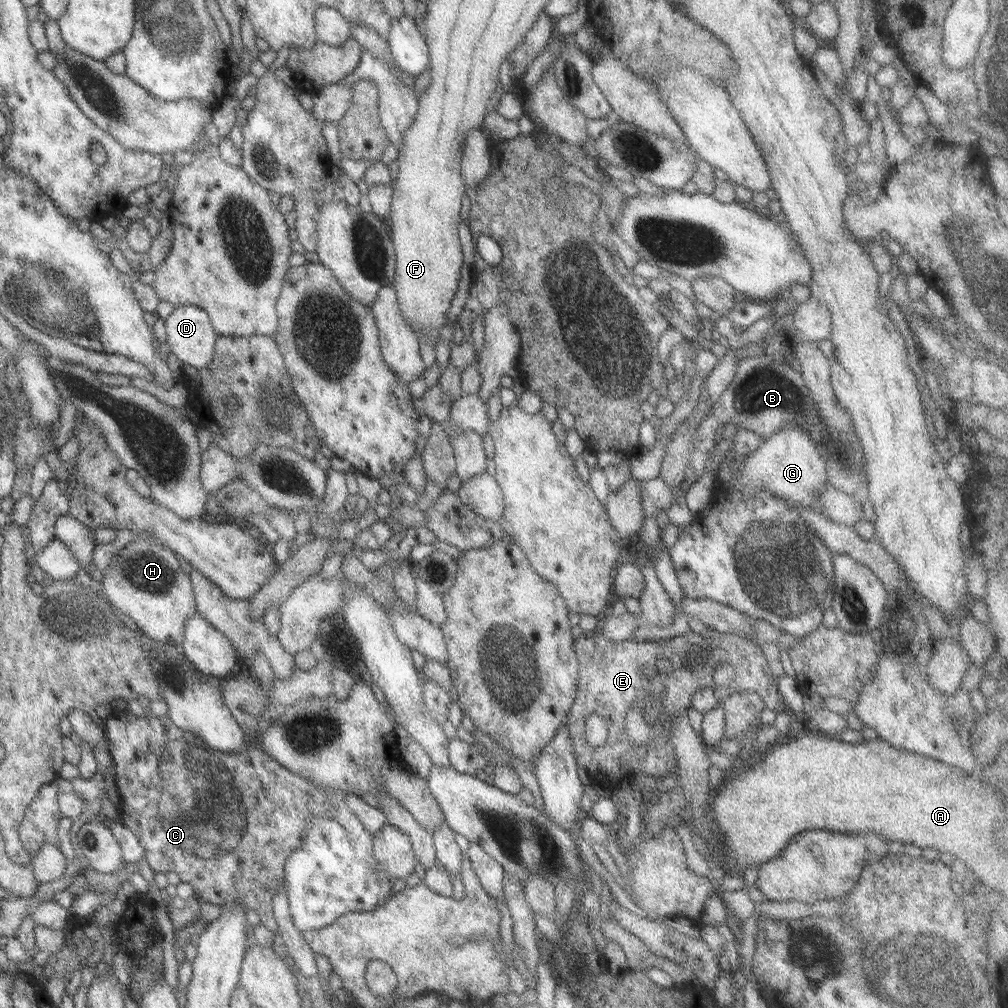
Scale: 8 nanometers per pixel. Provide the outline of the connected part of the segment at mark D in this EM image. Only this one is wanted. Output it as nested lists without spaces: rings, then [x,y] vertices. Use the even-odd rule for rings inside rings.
[[[190,305],[176,307],[165,320],[165,344],[181,364],[203,369],[212,359],[218,337],[203,310]]]

